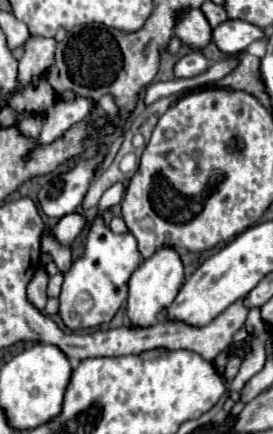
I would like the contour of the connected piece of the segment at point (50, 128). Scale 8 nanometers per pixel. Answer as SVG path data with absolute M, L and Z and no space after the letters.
M79 98L75 102L55 102L43 114L43 126L41 126L41 134L39 134L37 142L47 144L47 142L55 140L69 126L87 118L89 114L91 114L91 100L87 100L87 98Z

